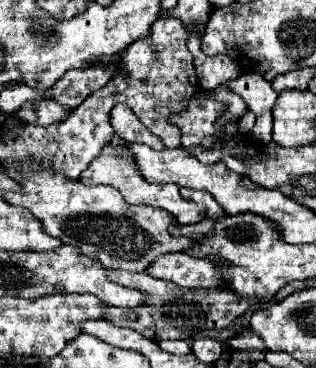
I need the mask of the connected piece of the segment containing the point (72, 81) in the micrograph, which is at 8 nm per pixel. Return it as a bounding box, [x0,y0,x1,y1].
[52,66,116,110]

